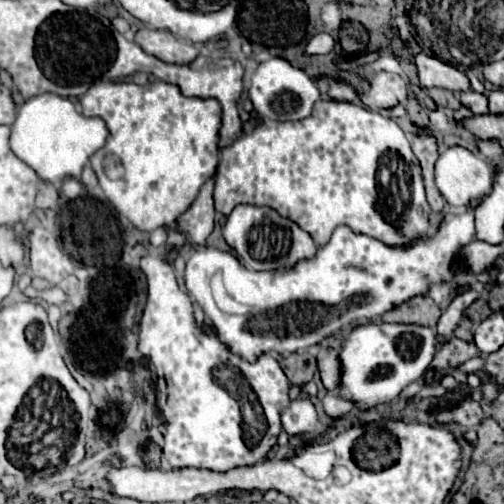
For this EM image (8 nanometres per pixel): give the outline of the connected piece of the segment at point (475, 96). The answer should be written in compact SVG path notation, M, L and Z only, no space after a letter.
M472 89L462 93L462 105L466 109L470 109L474 115L486 115L488 113L488 99L480 93L474 93Z

